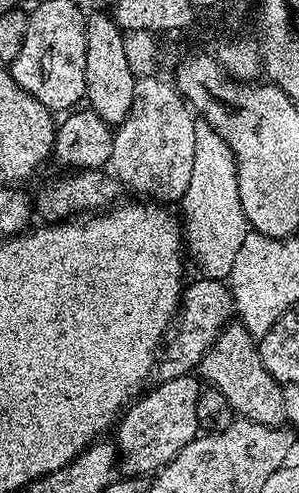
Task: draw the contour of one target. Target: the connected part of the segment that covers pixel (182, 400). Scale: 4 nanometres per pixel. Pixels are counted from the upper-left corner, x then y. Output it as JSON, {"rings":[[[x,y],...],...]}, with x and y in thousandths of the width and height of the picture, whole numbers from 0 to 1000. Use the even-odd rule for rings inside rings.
{"rings":[[[652,761],[542,771],[518,783],[525,787],[512,795],[485,793],[465,809],[428,824],[381,868],[395,933],[428,966],[495,966],[532,957],[635,895],[652,892],[672,874],[662,856],[662,807],[676,779]]]}

